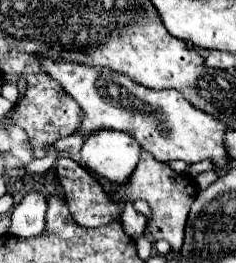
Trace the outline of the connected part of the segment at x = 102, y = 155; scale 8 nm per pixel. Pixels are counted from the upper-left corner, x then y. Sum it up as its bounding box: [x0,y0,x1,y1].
[81,129,141,183]

